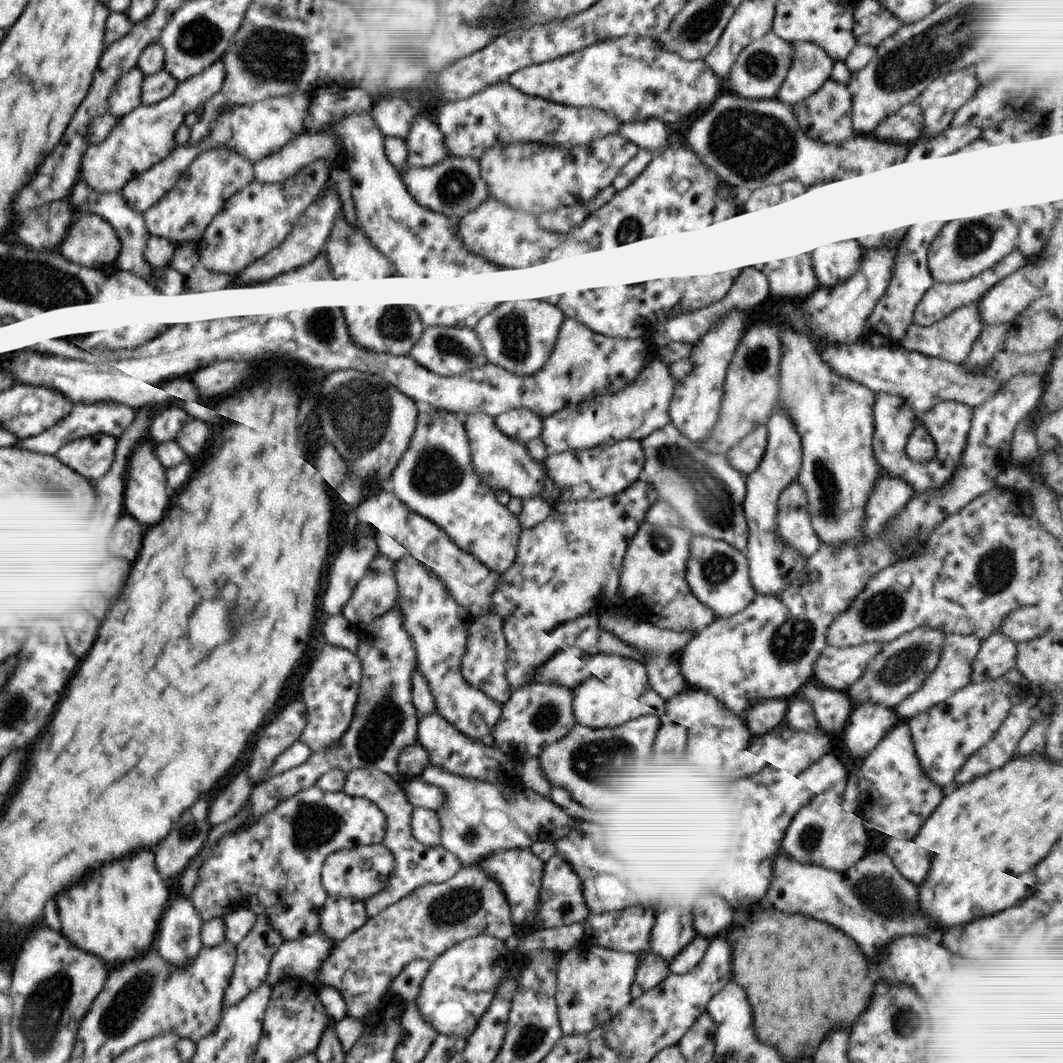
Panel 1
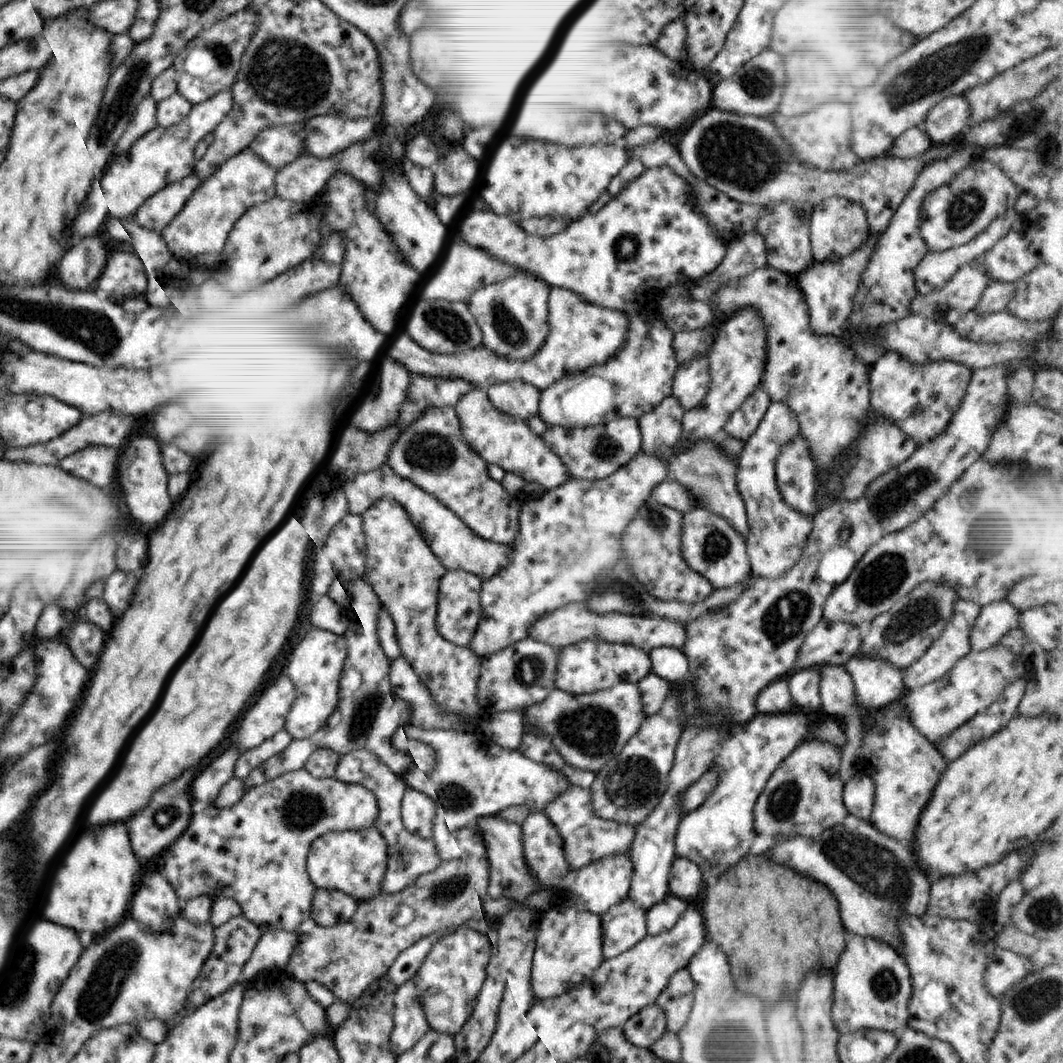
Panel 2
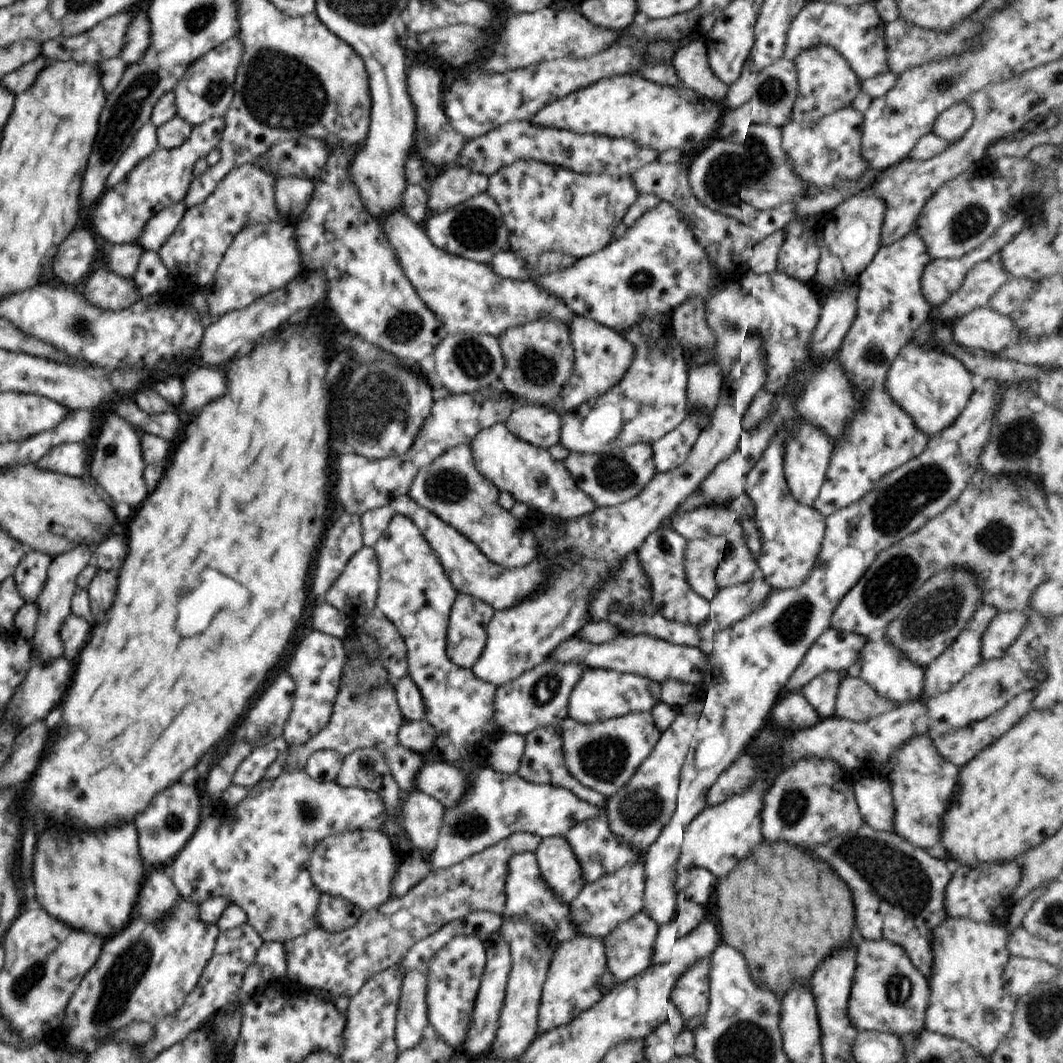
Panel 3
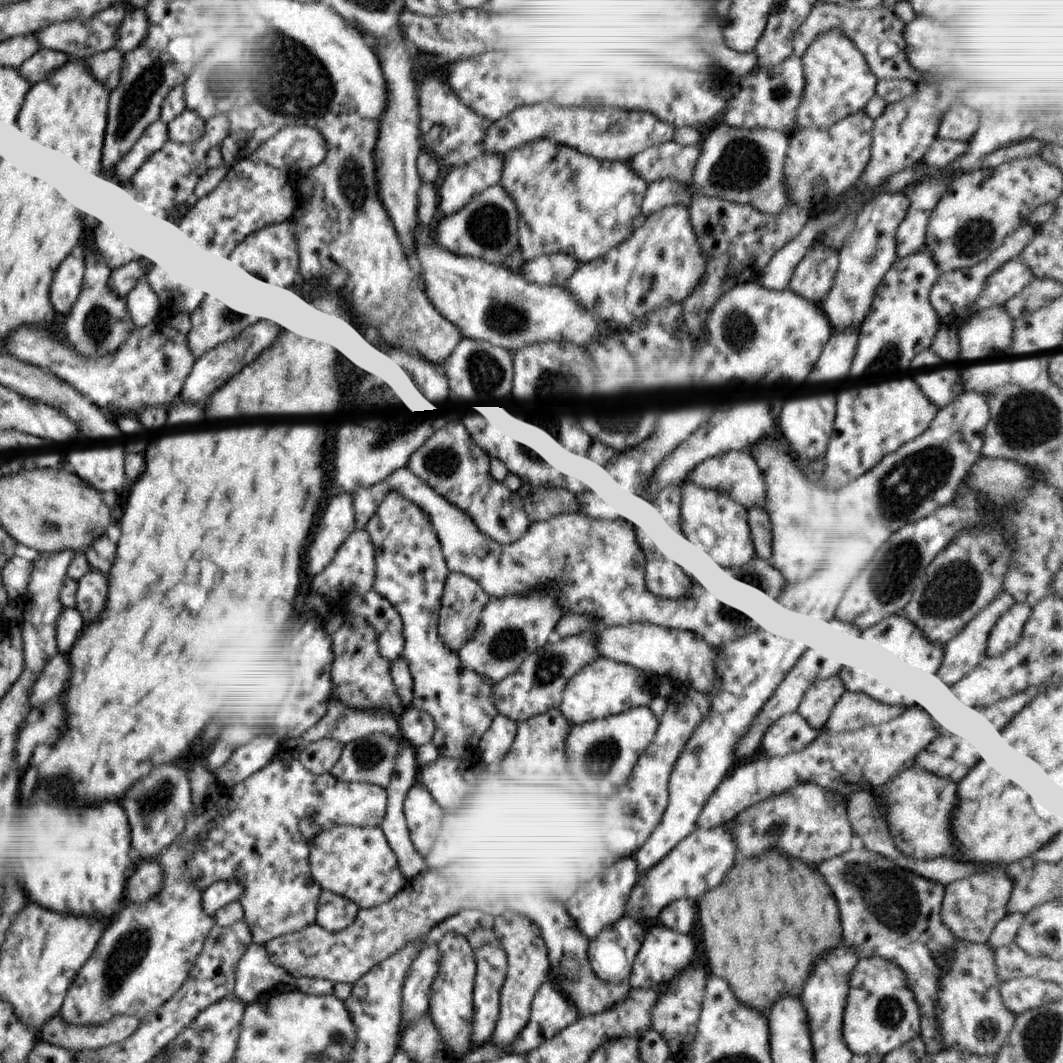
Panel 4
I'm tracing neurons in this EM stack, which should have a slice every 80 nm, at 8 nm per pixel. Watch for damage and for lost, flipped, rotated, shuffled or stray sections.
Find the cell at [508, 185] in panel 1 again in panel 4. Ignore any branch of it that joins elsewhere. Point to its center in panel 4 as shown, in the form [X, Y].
[563, 202]

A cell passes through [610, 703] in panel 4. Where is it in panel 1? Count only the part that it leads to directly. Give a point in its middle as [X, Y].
[613, 697]

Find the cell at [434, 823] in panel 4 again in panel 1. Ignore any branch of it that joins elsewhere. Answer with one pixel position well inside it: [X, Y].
[426, 826]

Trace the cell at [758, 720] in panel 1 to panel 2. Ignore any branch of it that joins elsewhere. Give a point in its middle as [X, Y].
[776, 699]

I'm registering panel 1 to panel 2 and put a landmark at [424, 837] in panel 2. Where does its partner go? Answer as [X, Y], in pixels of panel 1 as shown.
[437, 852]

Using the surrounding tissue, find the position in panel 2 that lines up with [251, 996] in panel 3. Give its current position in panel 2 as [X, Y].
[248, 991]

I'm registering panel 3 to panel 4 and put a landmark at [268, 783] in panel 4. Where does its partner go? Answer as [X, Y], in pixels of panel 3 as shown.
[274, 791]

